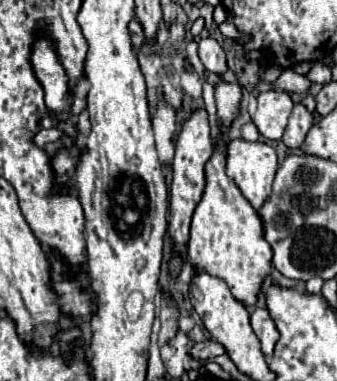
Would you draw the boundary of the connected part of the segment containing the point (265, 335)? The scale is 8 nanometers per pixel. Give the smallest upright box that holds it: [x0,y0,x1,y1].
[251,307,279,357]

